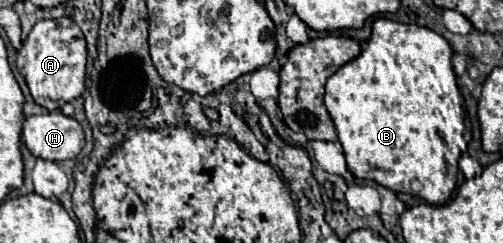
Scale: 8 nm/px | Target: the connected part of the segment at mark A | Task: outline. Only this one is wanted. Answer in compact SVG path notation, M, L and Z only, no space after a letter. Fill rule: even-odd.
M69 17L39 21L17 55L17 69L25 77L29 91L41 107L49 111L61 109L65 103L77 99L85 91L85 63L87 45L81 29Z

